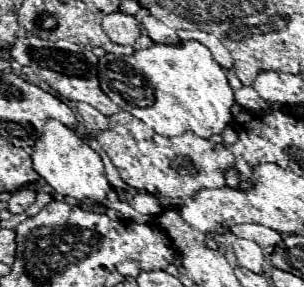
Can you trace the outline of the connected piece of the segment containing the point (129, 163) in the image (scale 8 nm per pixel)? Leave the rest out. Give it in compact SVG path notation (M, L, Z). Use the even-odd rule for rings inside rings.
M129 112L111 116L109 128L97 140L125 184L165 198L193 198L201 188L221 188L225 170L233 166L233 154L223 144L209 144L193 132L173 138L159 136Z

